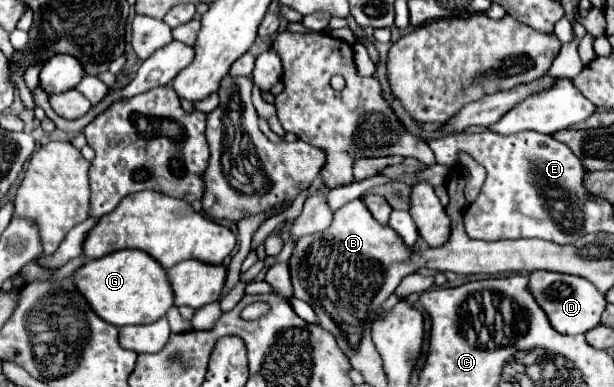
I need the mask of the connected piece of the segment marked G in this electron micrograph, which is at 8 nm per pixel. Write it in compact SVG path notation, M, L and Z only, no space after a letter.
M121 249L87 261L75 271L75 285L83 291L91 307L95 307L95 313L117 327L155 323L173 307L173 289L167 279L167 269L159 267L151 255L139 249Z

